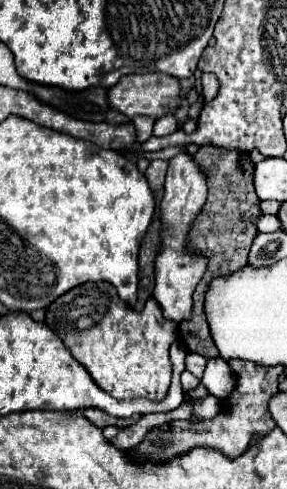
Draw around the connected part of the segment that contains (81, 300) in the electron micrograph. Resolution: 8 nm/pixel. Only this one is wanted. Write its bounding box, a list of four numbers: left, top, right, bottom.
[45,282,177,400]

